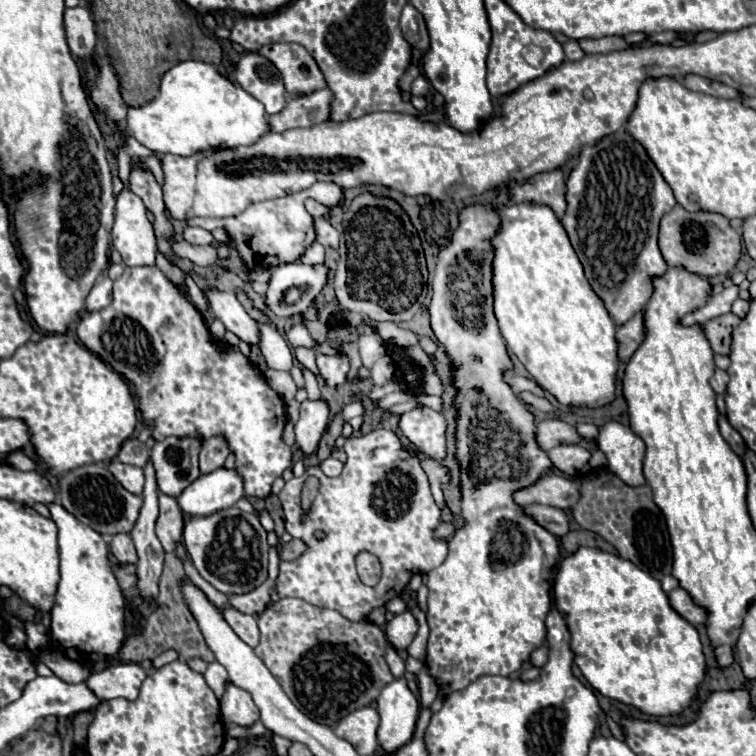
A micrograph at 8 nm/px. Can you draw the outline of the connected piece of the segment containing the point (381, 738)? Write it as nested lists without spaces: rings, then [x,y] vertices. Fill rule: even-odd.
[[[405,678],[387,684],[377,698],[377,712],[381,724],[377,728],[377,742],[387,752],[397,752],[413,738],[419,716],[419,702],[407,688]]]

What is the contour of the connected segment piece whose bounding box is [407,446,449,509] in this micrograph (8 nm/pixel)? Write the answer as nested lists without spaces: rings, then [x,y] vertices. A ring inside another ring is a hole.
[[[407,446],[407,448],[417,454],[419,462],[421,462],[421,466],[423,466],[423,470],[425,470],[425,474],[429,476],[429,484],[433,498],[439,508],[443,509],[446,503],[441,490],[441,483],[449,481],[449,470],[441,466],[437,461],[429,458],[427,454],[423,454],[421,450],[415,450],[415,448],[411,448],[411,446]]]

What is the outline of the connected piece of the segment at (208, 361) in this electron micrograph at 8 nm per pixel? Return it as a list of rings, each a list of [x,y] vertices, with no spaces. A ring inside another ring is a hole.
[[[127,266],[123,276],[113,282],[113,302],[99,312],[85,314],[79,320],[77,336],[93,354],[135,386],[137,408],[143,426],[153,428],[153,440],[159,442],[169,436],[201,440],[211,436],[225,438],[229,450],[235,454],[237,474],[243,478],[247,496],[267,498],[273,480],[279,478],[285,468],[291,468],[291,448],[281,438],[287,422],[281,396],[237,346],[221,344],[211,336],[201,312],[187,298],[187,286],[175,286],[157,266]]]

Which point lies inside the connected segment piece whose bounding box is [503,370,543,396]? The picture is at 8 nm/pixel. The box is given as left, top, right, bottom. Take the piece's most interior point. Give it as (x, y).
(518, 382)

